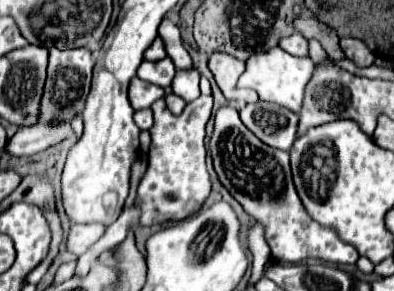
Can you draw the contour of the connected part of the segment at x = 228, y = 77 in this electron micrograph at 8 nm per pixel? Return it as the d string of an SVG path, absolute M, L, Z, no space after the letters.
M214 53L210 55L208 69L212 71L220 91L228 101L246 101L246 103L258 103L258 95L250 89L240 89L238 79L244 73L244 63L238 59L232 59L230 55Z

